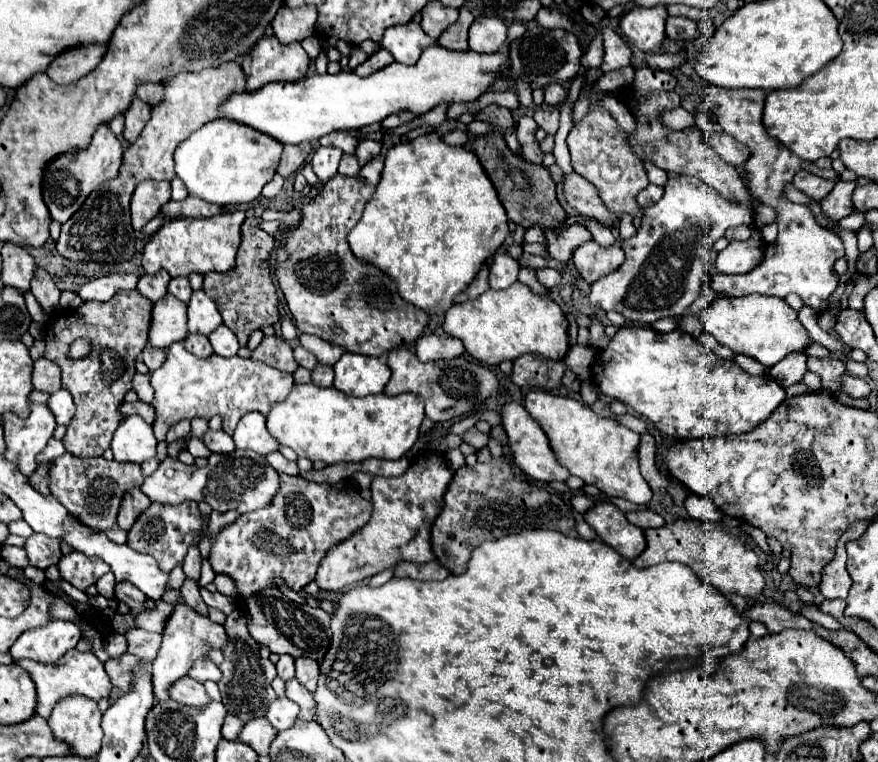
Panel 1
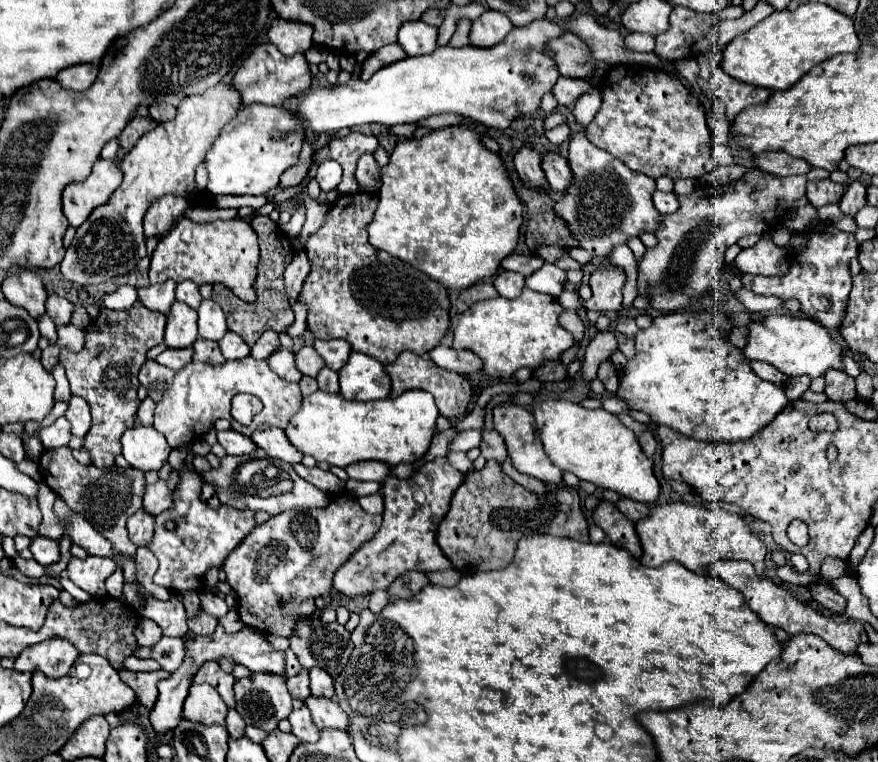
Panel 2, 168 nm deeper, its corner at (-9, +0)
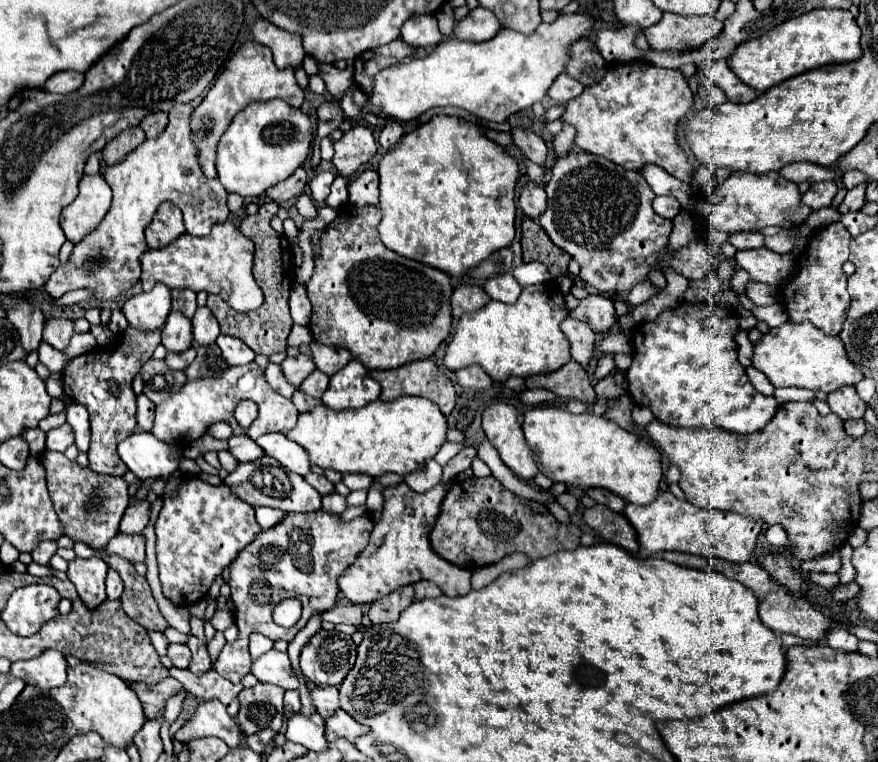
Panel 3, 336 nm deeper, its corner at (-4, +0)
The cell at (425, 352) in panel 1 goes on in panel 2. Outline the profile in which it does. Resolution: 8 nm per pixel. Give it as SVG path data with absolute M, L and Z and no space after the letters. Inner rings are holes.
M438 344L438 346L432 348L430 358L440 368L452 370L452 372L460 372L460 374L472 374L472 372L480 372L482 370L480 358L472 350L456 350L456 348Z

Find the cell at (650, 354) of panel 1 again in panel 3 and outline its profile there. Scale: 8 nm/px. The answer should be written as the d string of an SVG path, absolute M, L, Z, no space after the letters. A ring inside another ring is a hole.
M713 302L683 304L677 310L665 310L651 322L641 322L633 328L633 364L627 370L629 392L633 400L641 406L647 406L653 416L671 426L695 428L717 424L735 434L753 434L761 432L777 412L777 400L773 396L763 396L757 392L741 362L737 360L735 334L739 330L737 316L733 310L721 308Z

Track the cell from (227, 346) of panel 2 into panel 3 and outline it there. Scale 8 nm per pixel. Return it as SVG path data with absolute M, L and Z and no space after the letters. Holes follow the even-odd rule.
M219 336L217 338L217 346L221 348L221 354L223 354L223 360L229 364L229 366L241 366L241 364L247 364L255 358L255 352L243 344L239 338L233 338L233 336Z

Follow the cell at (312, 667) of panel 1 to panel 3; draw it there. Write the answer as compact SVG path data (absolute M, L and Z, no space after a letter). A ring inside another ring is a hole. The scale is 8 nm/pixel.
M317 686L317 688L311 690L309 694L311 694L313 704L317 706L317 712L319 712L323 718L333 716L333 714L341 708L341 704L339 704L339 692L337 692L335 686L331 686L331 688L319 688L319 686Z

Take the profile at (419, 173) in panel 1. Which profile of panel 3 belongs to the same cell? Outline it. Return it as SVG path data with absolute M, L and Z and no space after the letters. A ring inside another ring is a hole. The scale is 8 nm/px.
M433 116L429 122L421 124L417 130L413 130L411 134L405 134L381 160L379 164L379 178L381 178L381 212L383 212L383 220L379 224L379 236L383 240L383 244L387 248L391 248L393 252L397 252L399 256L407 256L407 258L413 258L413 260L419 260L423 264L429 264L433 268L439 268L443 272L447 272L449 276L463 276L467 268L475 266L477 262L485 260L491 252L499 250L499 248L505 248L513 242L515 238L515 184L517 184L517 170L519 164L517 160L503 148L499 146L497 142L489 140L485 136L485 132L473 124L473 122L467 122L463 118L457 118L457 116Z

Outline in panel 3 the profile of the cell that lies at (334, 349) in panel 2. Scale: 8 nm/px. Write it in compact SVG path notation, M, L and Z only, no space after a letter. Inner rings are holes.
M317 340L311 342L311 356L315 366L327 376L341 370L353 358L345 348L329 348L325 344L319 344Z

